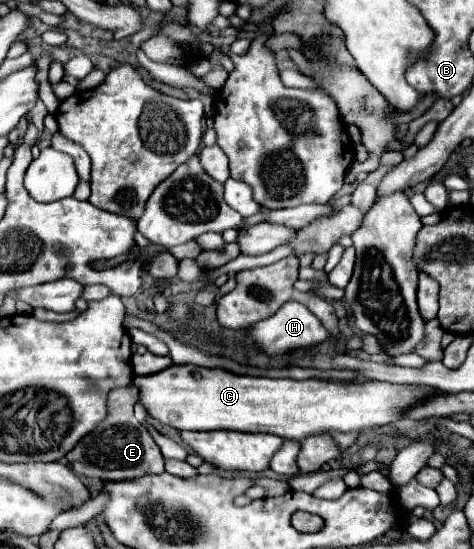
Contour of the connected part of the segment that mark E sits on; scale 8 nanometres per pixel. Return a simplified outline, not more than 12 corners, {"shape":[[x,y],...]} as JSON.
{"shape":[[134,388],[108,394],[108,416],[68,454],[102,482],[164,472],[134,418]]}

